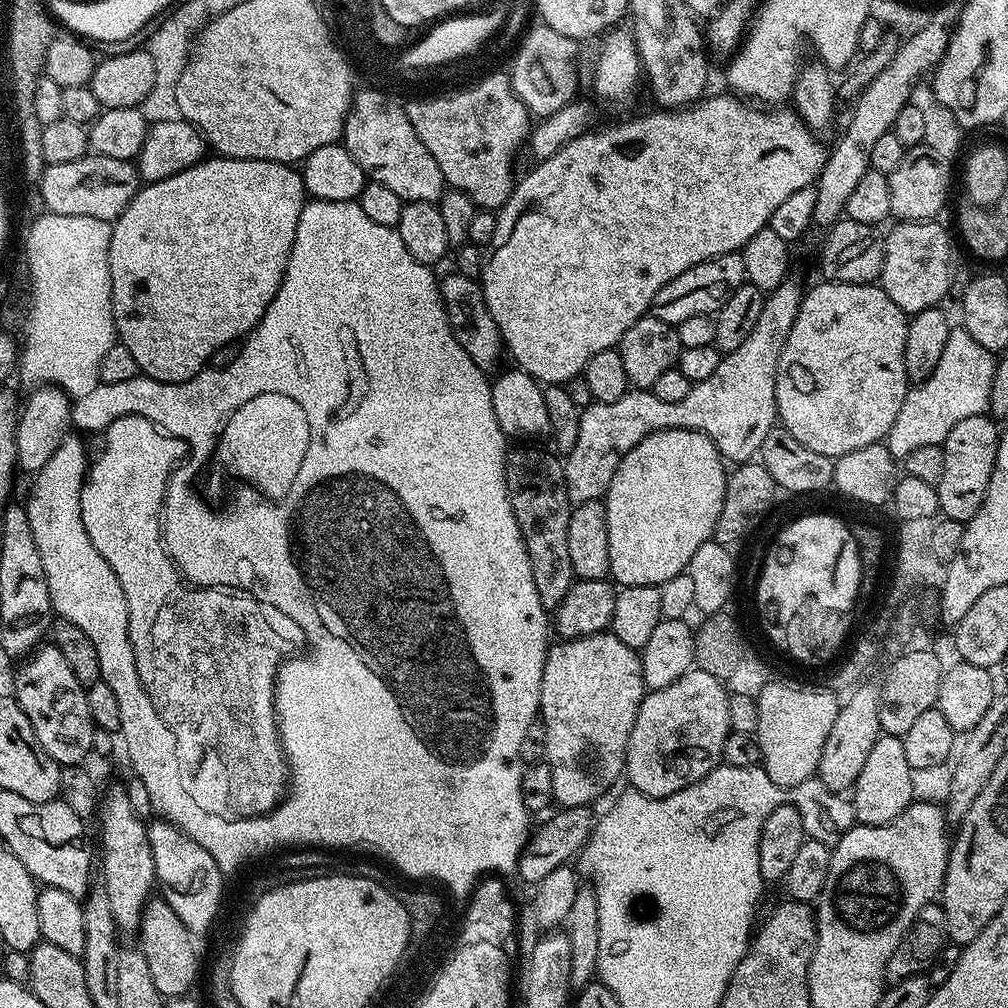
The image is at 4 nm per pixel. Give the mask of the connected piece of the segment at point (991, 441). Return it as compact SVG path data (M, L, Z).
M988 414L965 418L963 422L958 422L958 426L954 426L954 430L950 430L950 434L946 434L942 445L946 463L942 469L942 478L936 483L936 493L940 512L947 519L967 522L974 518L974 514L978 514L986 498L986 486L990 486L990 474L994 474L999 445L1000 428Z

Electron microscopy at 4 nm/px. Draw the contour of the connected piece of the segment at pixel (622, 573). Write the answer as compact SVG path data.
M683 428L658 430L642 438L634 450L620 457L618 470L614 470L614 478L608 487L606 507L611 579L626 588L651 584L661 586L668 579L683 573L698 546L713 539L718 514L722 514L727 481L725 461L706 434Z

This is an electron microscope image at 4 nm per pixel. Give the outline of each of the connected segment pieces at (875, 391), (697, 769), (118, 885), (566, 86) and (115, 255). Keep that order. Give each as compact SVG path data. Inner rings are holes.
M820 282L817 288L808 288L804 293L804 301L800 303L798 318L794 318L794 326L790 330L790 338L786 338L786 346L780 355L776 371L776 414L779 423L802 446L814 450L814 454L831 456L850 454L850 450L862 450L862 446L881 443L889 434L890 426L894 426L894 418L898 418L898 410L902 410L902 402L906 398L910 381L906 374L906 334L908 333L909 317L906 313L890 302L890 294L886 294L879 283L871 284L838 284Z
M693 666L678 682L670 682L670 686L651 689L644 701L638 706L638 714L634 718L634 730L630 730L630 742L624 759L626 780L637 792L647 796L669 796L710 774L721 763L724 754L724 743L730 726L729 689L725 681L714 678L714 674L706 674L706 670Z
M123 783L110 785L108 792L106 788L98 816L101 817L98 862L104 866L102 886L106 890L106 898L110 898L110 914L114 914L114 922L121 933L135 933L144 917L144 905L153 895L156 884L148 824L134 814L134 806L130 806L130 794Z
M540 22L537 25L537 28L529 27L523 33L515 49L517 52L512 60L510 79L514 94L526 105L529 113L533 117L543 118L562 110L562 106L577 99L576 87L580 84L580 76L576 73L578 44L566 34L558 34L558 30L549 24Z
M217 155L216 160L205 158L199 164L190 166L186 170L182 170L178 174L174 174L170 178L162 178L162 182L154 182L153 184L144 184L140 191L128 205L126 210L112 224L112 237L110 238L110 250L108 251L108 265L110 266L110 282L112 283L112 313L114 314L114 322L116 323L116 335L119 343L126 346L126 350L130 350L130 354L134 354L134 362L138 362L141 373L150 378L154 378L158 382L170 382L177 384L178 382L186 382L190 378L194 378L200 372L203 372L206 365L211 361L214 350L218 350L218 346L226 346L226 342L231 340L239 341L241 338L247 337L248 333L255 328L259 320L264 316L264 311L270 306L270 302L274 298L274 294L278 294L278 290L282 286L282 278L286 274L286 266L290 262L290 250L294 246L294 234L298 230L298 218L302 214L306 203L306 193L304 191L304 177L299 171L296 172L295 167L289 166L287 163L265 158L262 160L235 160L229 156Z

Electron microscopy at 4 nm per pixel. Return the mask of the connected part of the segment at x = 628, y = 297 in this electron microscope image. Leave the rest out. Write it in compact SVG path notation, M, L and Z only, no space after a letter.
M727 94L728 96L712 96L701 98L695 104L689 104L687 108L679 110L655 110L649 116L636 116L633 120L628 120L625 124L616 124L613 128L608 128L605 132L596 132L589 130L583 136L574 138L568 144L562 146L562 150L558 150L558 154L554 154L548 160L541 160L535 165L536 169L533 172L528 172L524 177L519 177L518 183L513 187L510 198L505 202L504 207L499 209L496 218L496 229L494 230L494 238L491 244L487 245L486 255L484 256L484 269L480 271L479 283L484 290L486 298L486 306L490 310L490 314L494 318L494 322L500 331L500 339L503 347L510 355L516 359L515 367L520 369L525 374L530 375L541 385L558 384L564 386L570 378L581 375L584 368L590 362L590 358L594 358L594 354L602 354L602 350L607 348L616 348L619 345L622 334L626 334L626 330L630 330L630 326L634 326L636 320L642 319L651 309L652 299L658 294L658 290L662 290L662 286L666 286L666 282L670 282L674 278L678 278L678 274L682 274L686 270L690 270L690 266L701 264L707 260L712 260L715 256L722 254L730 254L731 252L740 252L746 242L750 242L750 238L754 238L754 234L758 234L758 230L768 227L768 219L770 214L774 214L774 209L784 201L789 194L794 194L794 190L802 190L815 185L816 180L820 177L820 171L824 163L828 161L828 152L826 148L820 145L821 137L817 133L811 132L805 124L796 115L795 111L787 110L788 112L776 112L780 110L764 110L768 112L755 112L752 108L747 108L745 101L735 94Z

